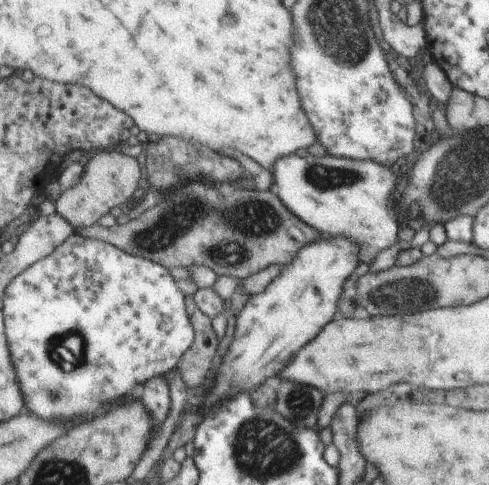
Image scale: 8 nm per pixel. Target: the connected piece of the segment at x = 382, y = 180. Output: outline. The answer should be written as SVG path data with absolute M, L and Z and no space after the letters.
M292 154L292 155L291 155L291 156L285 156L285 158L278 158L278 159L277 159L277 162L275 162L275 164L273 164L273 170L272 170L272 171L270 171L270 170L269 170L269 168L268 168L268 171L269 171L269 172L271 172L271 176L272 176L272 180L273 180L273 182L274 182L274 190L275 190L275 192L276 192L276 194L277 194L277 197L279 197L279 198L281 198L281 200L282 200L282 201L283 201L283 204L286 204L286 206L287 206L287 208L289 208L289 209L290 209L290 211L291 211L291 212L294 212L294 213L295 213L295 214L296 214L296 215L297 215L297 216L298 216L298 217L299 217L299 218L301 218L301 220L304 220L304 221L305 221L305 222L306 222L306 223L307 223L307 224L311 224L311 226L315 226L315 228L317 228L317 230L323 230L323 232L329 232L329 234L341 234L341 236L345 236L345 238L351 238L351 242L354 242L354 243L355 243L355 244L358 244L358 245L359 245L359 246L361 246L361 245L363 245L363 246L364 246L364 247L371 247L371 248L373 248L373 249L375 249L375 250L379 250L379 251L380 251L380 250L383 250L383 248L387 248L387 246L391 246L391 244L393 244L393 242L395 242L395 240L397 240L397 224L395 224L395 214L393 214L393 210L391 210L391 196L389 196L389 192L391 192L391 188L393 188L393 174L391 174L391 172L389 172L389 168L383 168L383 166L379 166L379 164L373 164L373 162L351 162L351 160L343 160L343 158L331 158L331 156L319 156L319 158L315 158L315 156L305 156L305 158L301 158L301 156L297 156L297 154Z

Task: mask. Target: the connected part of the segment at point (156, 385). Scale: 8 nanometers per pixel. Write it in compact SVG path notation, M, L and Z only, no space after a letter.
M163 375L155 376L153 379L147 380L147 383L141 386L140 391L139 398L144 400L145 408L151 414L155 430L157 430L157 428L163 426L163 422L171 414L169 384L167 384Z

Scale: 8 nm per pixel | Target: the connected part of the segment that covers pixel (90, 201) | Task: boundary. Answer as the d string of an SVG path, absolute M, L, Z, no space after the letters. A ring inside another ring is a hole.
M100 150L87 160L86 172L82 182L74 188L62 190L55 203L56 211L63 216L74 229L89 228L97 224L113 208L124 208L125 202L133 198L143 178L143 170L135 157L125 155L121 150Z

